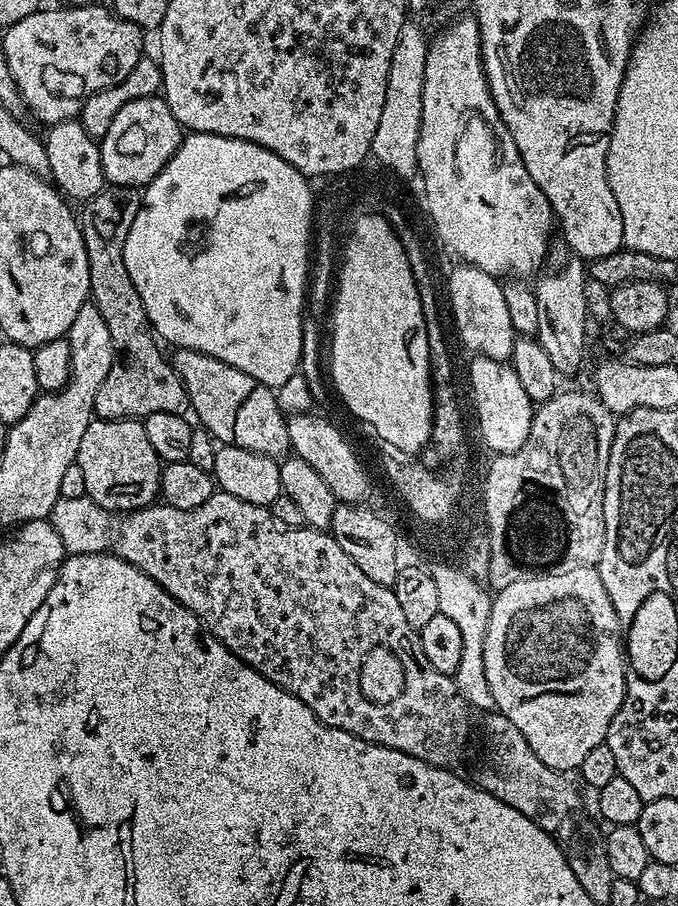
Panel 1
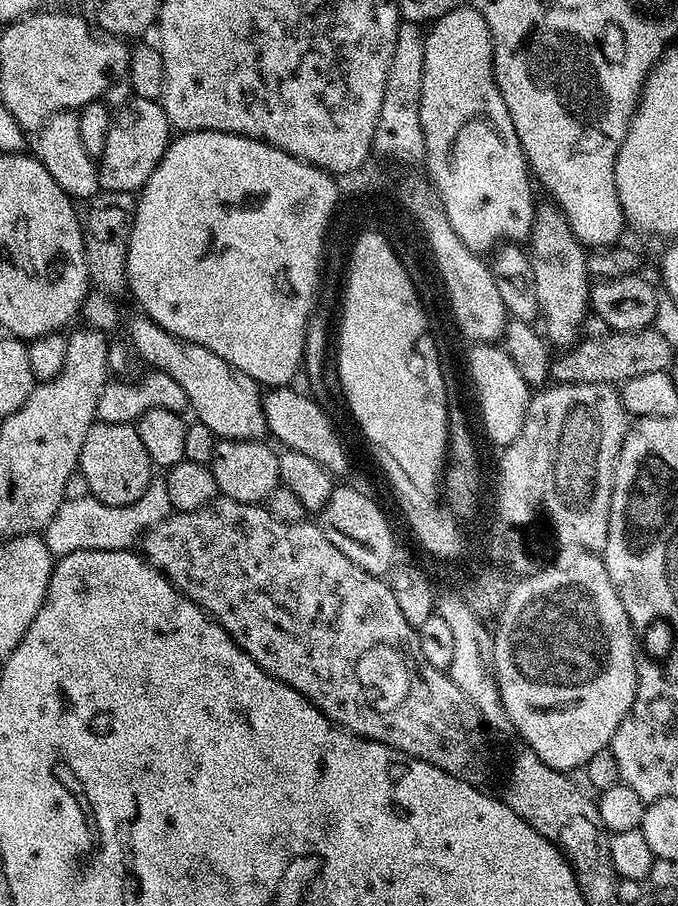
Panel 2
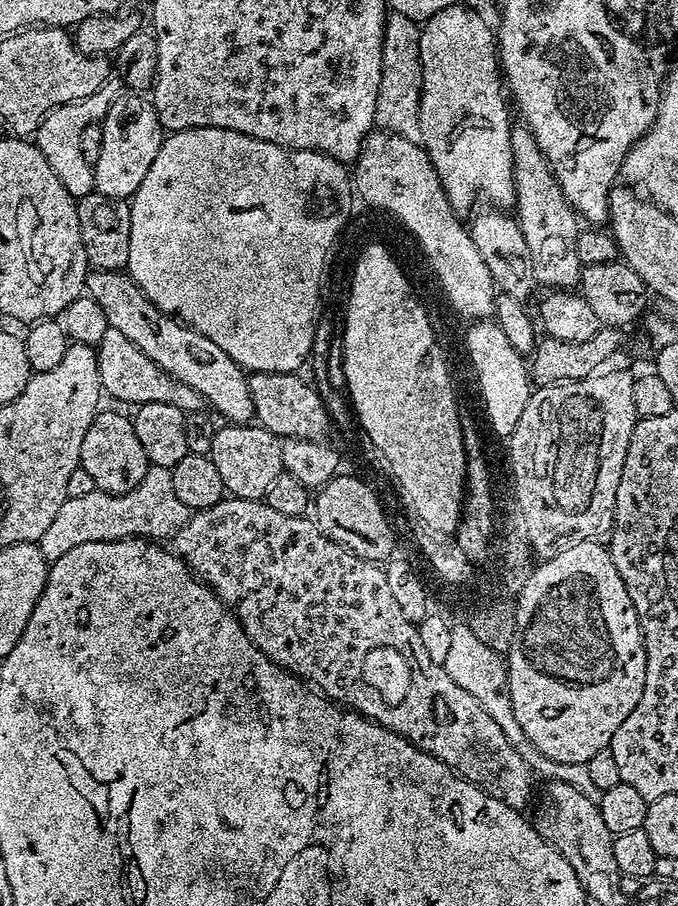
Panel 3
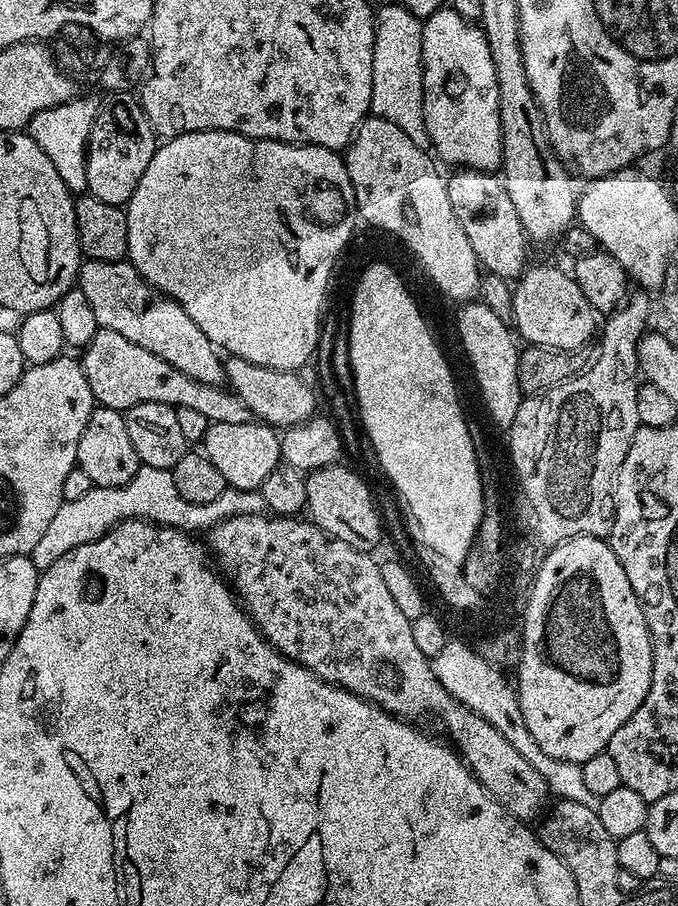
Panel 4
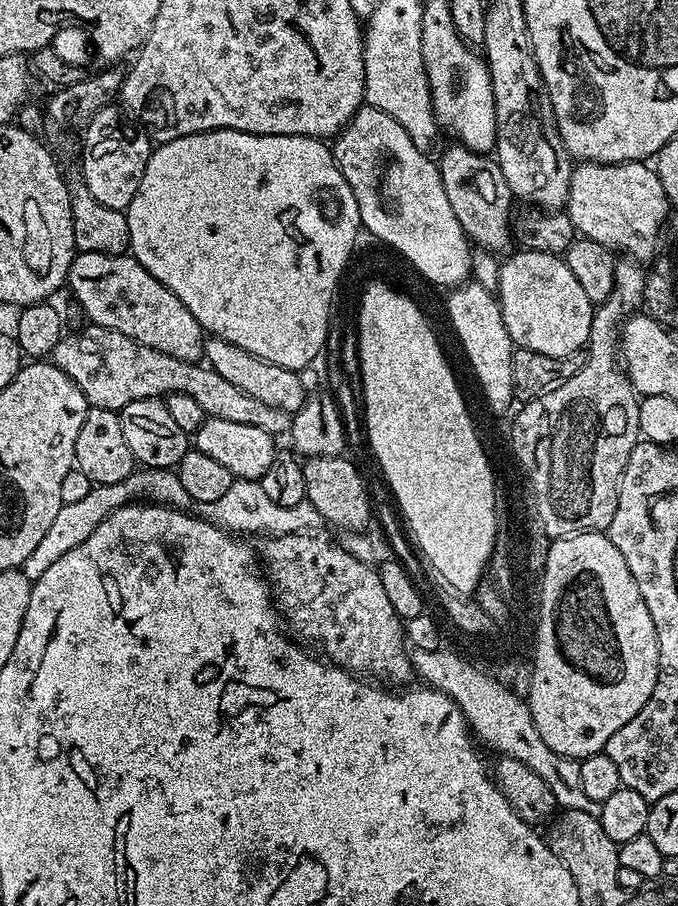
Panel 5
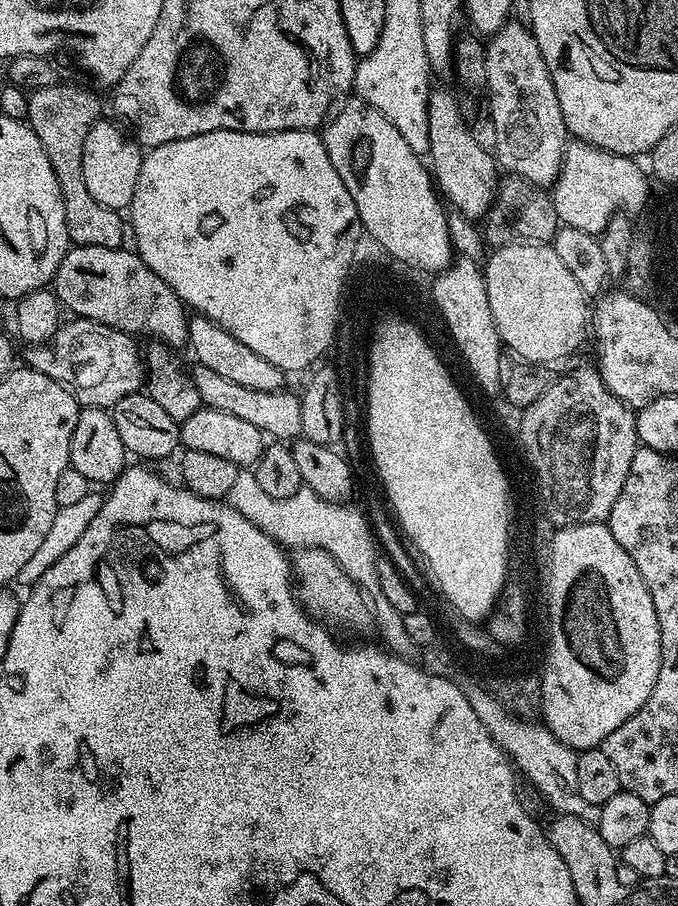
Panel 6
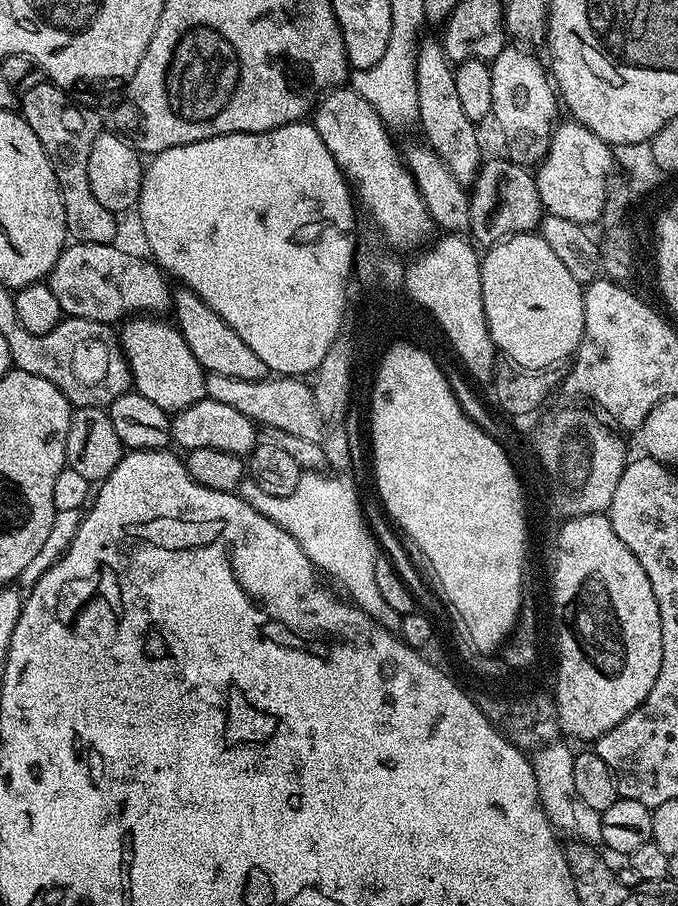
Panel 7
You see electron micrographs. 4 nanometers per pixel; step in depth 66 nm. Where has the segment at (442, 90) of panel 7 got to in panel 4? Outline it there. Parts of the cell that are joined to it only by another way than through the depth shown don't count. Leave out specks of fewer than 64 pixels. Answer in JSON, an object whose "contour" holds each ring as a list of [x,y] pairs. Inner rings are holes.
{"contour":[[[456,170],[453,173],[447,177],[450,202],[456,207],[458,222],[462,222],[462,230],[466,230],[466,238],[470,238],[470,246],[474,246],[483,271],[500,275],[509,282],[519,280],[530,264],[530,240],[524,234],[518,210],[514,210],[514,202],[510,202],[503,179],[491,171]]]}

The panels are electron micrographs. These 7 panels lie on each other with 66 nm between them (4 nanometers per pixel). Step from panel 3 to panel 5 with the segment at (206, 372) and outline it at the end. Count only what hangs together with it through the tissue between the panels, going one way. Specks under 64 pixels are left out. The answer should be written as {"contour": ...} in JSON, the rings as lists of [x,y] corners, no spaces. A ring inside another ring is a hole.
{"contour":[[[77,251],[68,271],[66,288],[72,291],[77,300],[73,301],[91,323],[118,330],[118,334],[126,334],[126,338],[134,338],[134,342],[182,362],[195,364],[204,355],[206,333],[194,314],[131,254],[111,256]]]}

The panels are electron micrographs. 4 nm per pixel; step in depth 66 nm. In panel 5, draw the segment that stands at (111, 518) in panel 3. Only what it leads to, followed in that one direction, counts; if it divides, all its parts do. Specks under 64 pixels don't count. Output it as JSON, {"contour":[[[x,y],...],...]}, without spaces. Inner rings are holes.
{"contour":[[[137,467],[122,482],[110,482],[109,484],[97,484],[90,490],[90,494],[85,494],[79,502],[63,504],[54,518],[54,523],[46,530],[45,536],[40,539],[38,546],[30,553],[30,558],[22,566],[22,570],[27,574],[29,580],[35,581],[66,554],[66,550],[74,550],[74,546],[82,546],[90,534],[114,510],[118,510],[124,504],[133,502],[151,502],[154,504],[166,504],[173,508],[183,508],[185,510],[193,507],[193,500],[188,497],[186,490],[182,490],[182,482],[176,477],[175,471],[166,468],[145,468]],[[233,478],[226,494],[218,498],[218,502],[206,502],[199,505],[198,514],[203,520],[209,520],[219,528],[233,534],[248,534],[244,532],[260,532],[274,536],[285,536],[291,532],[311,529],[311,524],[320,524],[321,517],[310,503],[302,503],[298,506],[278,506],[271,498],[266,498],[266,490],[258,480],[237,480]]]}

